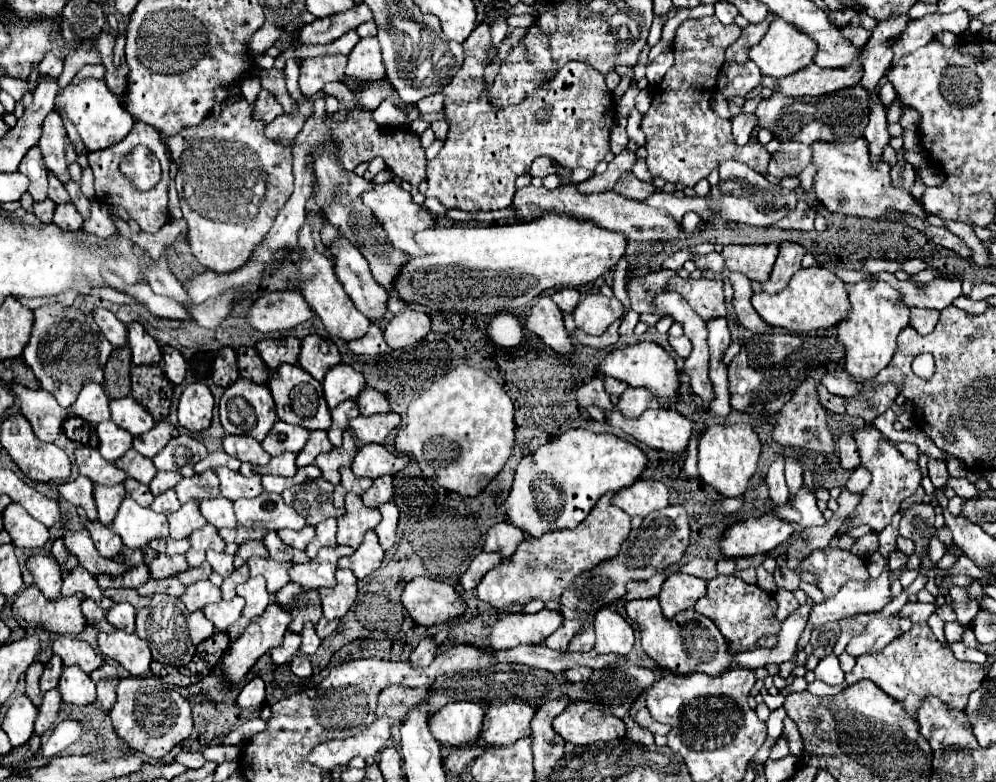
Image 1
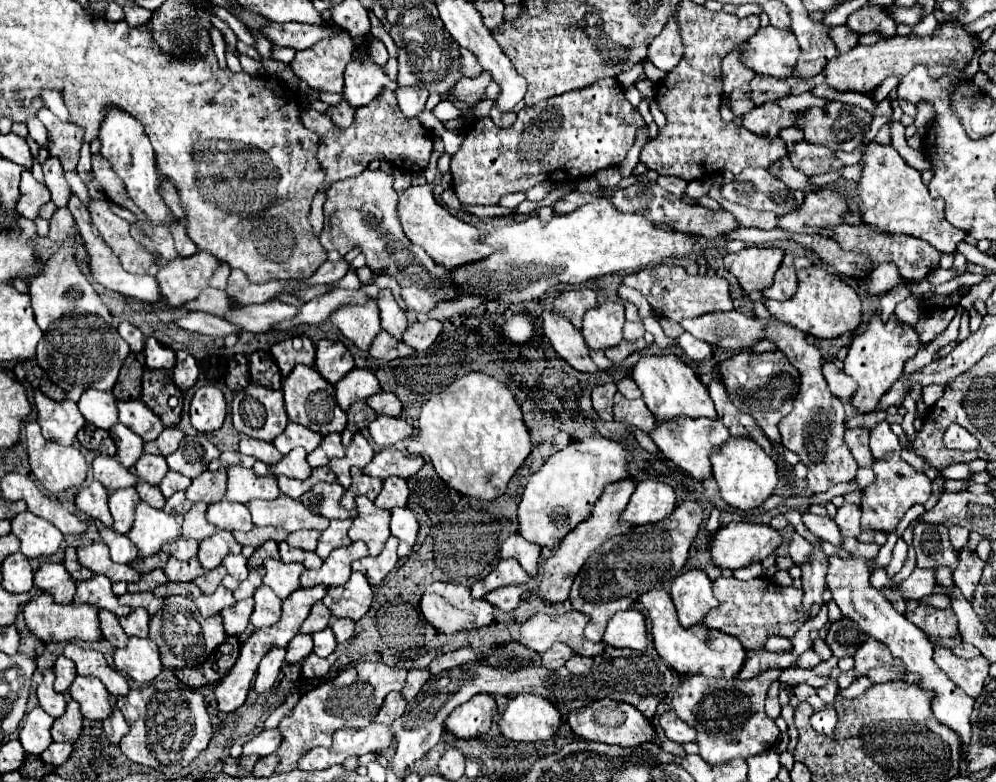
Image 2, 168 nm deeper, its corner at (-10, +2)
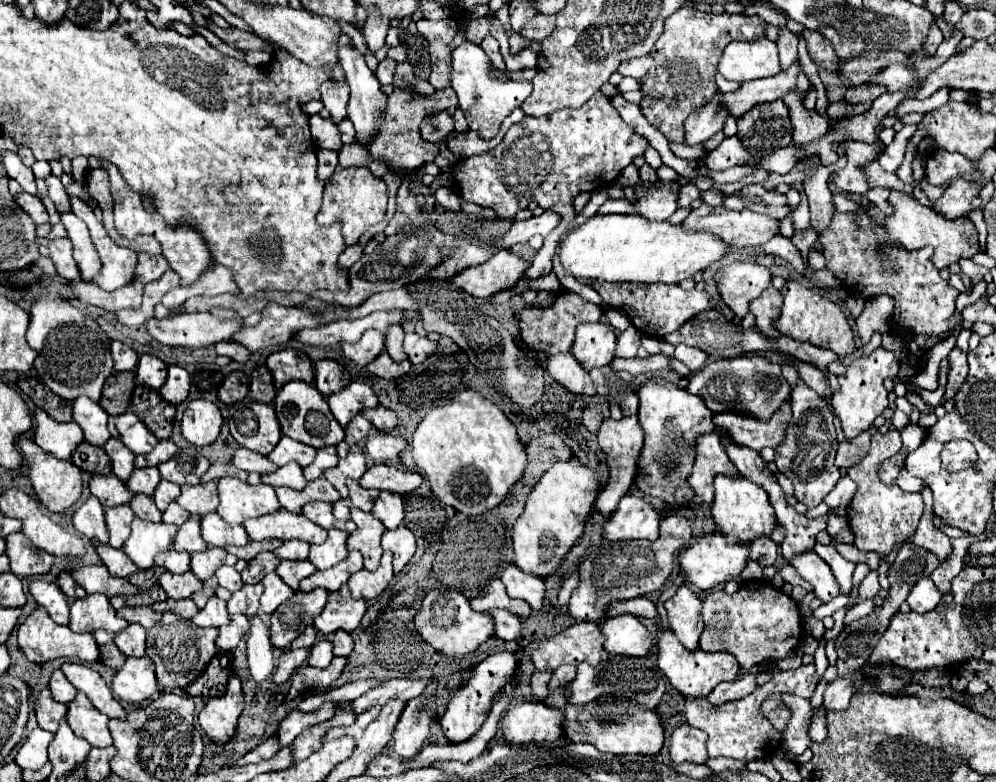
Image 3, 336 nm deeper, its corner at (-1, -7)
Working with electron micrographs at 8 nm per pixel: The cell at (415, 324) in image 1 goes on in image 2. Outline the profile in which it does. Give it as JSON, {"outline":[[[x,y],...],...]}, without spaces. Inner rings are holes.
{"outline":[[[427,320],[427,322],[415,322],[407,328],[407,332],[403,334],[403,342],[419,352],[427,350],[435,338],[441,334],[441,322],[439,320]]]}

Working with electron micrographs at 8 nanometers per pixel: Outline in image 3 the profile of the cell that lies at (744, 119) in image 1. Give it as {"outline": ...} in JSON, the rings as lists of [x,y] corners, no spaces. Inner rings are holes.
{"outline":[[[782,99],[760,103],[738,119],[738,137],[750,155],[764,157],[792,143],[792,123]]]}

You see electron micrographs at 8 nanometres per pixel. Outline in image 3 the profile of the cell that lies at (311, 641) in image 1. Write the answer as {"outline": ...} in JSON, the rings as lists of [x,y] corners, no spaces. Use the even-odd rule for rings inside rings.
{"outline":[[[318,641],[310,647],[310,657],[308,657],[308,665],[312,667],[328,667],[332,661],[332,643],[330,641]]]}

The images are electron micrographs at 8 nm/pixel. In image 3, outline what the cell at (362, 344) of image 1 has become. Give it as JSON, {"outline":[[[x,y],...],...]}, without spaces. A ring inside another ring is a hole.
{"outline":[[[384,351],[380,353],[372,363],[366,365],[366,371],[376,375],[376,377],[382,377],[382,379],[396,379],[396,377],[402,377],[404,373],[408,373],[412,369],[412,363],[408,359],[404,361],[394,361],[390,359],[390,355]]]}

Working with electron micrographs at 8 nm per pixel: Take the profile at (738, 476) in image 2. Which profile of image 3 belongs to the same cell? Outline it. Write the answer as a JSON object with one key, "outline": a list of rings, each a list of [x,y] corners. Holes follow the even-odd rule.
{"outline":[[[718,475],[714,479],[712,519],[720,527],[720,531],[728,537],[728,543],[750,543],[760,535],[770,535],[776,523],[766,491],[742,475],[738,477]]]}

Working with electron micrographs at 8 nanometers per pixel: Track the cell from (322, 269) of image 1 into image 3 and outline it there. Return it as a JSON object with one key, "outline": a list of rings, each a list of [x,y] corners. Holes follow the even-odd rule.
{"outline":[[[364,331],[360,341],[342,343],[342,351],[356,365],[364,367],[384,351],[384,335],[380,335],[380,331]]]}

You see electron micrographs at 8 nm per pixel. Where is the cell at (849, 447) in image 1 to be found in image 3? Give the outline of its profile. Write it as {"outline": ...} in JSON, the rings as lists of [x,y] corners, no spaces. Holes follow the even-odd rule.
{"outline":[[[862,431],[856,439],[840,443],[838,455],[836,455],[836,465],[838,467],[852,467],[868,455],[868,449],[870,449],[870,433]]]}

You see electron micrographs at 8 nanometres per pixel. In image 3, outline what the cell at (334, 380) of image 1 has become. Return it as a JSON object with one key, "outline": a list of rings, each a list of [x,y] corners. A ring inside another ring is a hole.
{"outline":[[[352,381],[342,391],[332,393],[328,397],[328,403],[330,403],[330,411],[332,411],[334,419],[342,427],[346,427],[350,423],[350,419],[354,415],[358,415],[362,409],[376,407],[378,399],[376,399],[376,395],[374,395],[374,391],[372,391],[372,387],[368,383]]]}

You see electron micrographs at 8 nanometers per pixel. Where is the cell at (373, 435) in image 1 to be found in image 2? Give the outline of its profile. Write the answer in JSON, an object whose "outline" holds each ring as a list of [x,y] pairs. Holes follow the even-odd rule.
{"outline":[[[379,416],[369,424],[369,434],[373,442],[379,448],[391,448],[399,440],[405,440],[413,434],[411,424],[407,424],[403,418],[391,418],[391,416]]]}

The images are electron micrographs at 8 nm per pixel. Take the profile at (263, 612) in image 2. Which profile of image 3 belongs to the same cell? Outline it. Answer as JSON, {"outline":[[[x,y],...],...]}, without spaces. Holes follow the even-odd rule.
{"outline":[[[258,613],[250,617],[250,635],[246,641],[246,653],[252,679],[256,683],[270,679],[274,673],[274,655],[268,637],[268,625]]]}

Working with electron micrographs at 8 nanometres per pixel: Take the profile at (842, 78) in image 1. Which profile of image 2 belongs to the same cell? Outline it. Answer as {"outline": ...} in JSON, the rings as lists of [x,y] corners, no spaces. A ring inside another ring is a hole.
{"outline":[[[941,22],[933,36],[893,36],[887,40],[879,40],[877,44],[863,46],[857,44],[851,52],[833,58],[825,66],[827,84],[839,92],[871,92],[875,90],[887,76],[905,76],[915,66],[927,66],[933,78],[943,78],[953,70],[965,70],[971,62],[973,54],[979,50],[975,38],[969,36],[963,26],[957,22]]]}

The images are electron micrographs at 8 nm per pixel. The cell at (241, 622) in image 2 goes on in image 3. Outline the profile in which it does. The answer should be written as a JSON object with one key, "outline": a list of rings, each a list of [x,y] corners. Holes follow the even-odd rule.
{"outline":[[[230,615],[230,623],[220,627],[220,635],[216,639],[216,647],[222,651],[230,651],[238,645],[238,641],[248,633],[248,617],[246,615]]]}

